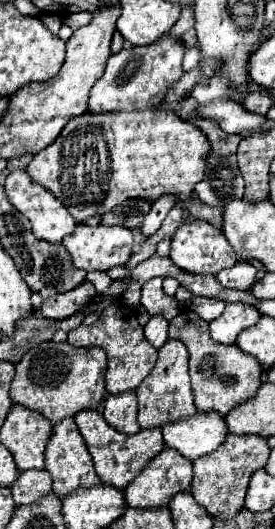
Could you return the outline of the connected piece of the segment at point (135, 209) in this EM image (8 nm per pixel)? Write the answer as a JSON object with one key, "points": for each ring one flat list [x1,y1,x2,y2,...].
{"points":[[133,198,133,200,127,200,127,202,115,206,111,212,107,212,101,218,101,224,107,224,107,226,119,224,119,226,127,226,131,230,133,228,141,228,141,222,147,216,149,208,151,208,151,202,149,200]]}

